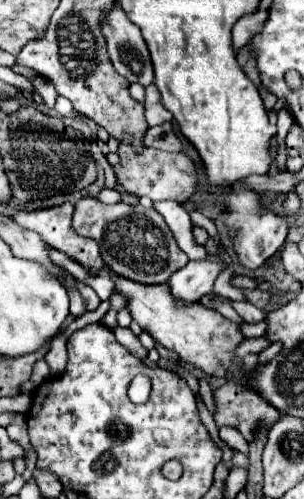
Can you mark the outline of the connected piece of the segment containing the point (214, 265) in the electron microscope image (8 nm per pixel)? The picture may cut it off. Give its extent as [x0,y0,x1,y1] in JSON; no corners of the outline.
[169,256,221,304]

